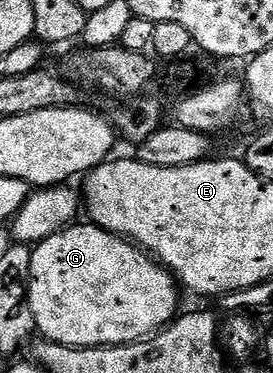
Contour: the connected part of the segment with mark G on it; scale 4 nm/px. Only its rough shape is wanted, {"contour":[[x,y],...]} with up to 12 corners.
{"contour":[[90,221],[34,244],[35,330],[137,343],[176,318],[175,276]]}

